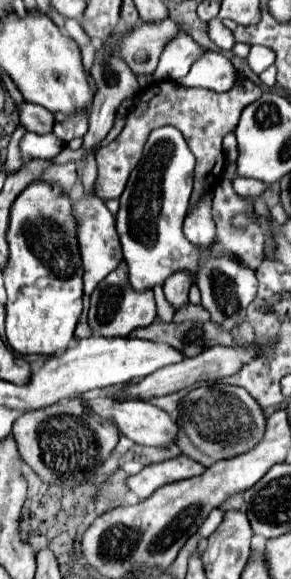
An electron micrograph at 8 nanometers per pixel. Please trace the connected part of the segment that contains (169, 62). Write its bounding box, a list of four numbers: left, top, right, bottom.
[152,34,205,82]

